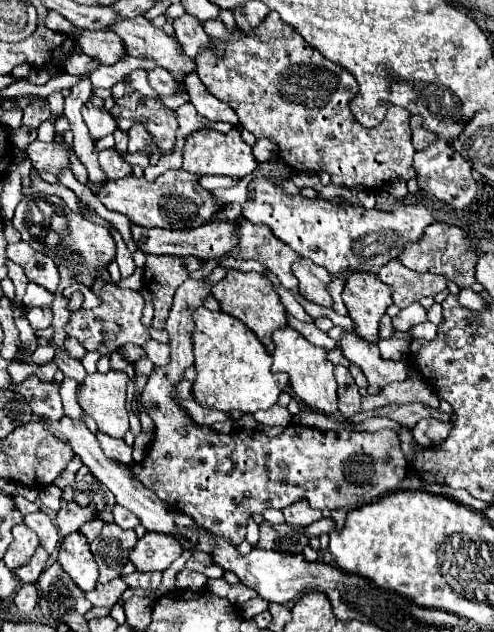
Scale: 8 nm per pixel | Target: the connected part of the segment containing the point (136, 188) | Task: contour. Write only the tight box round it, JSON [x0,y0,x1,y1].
[95,170,221,230]

